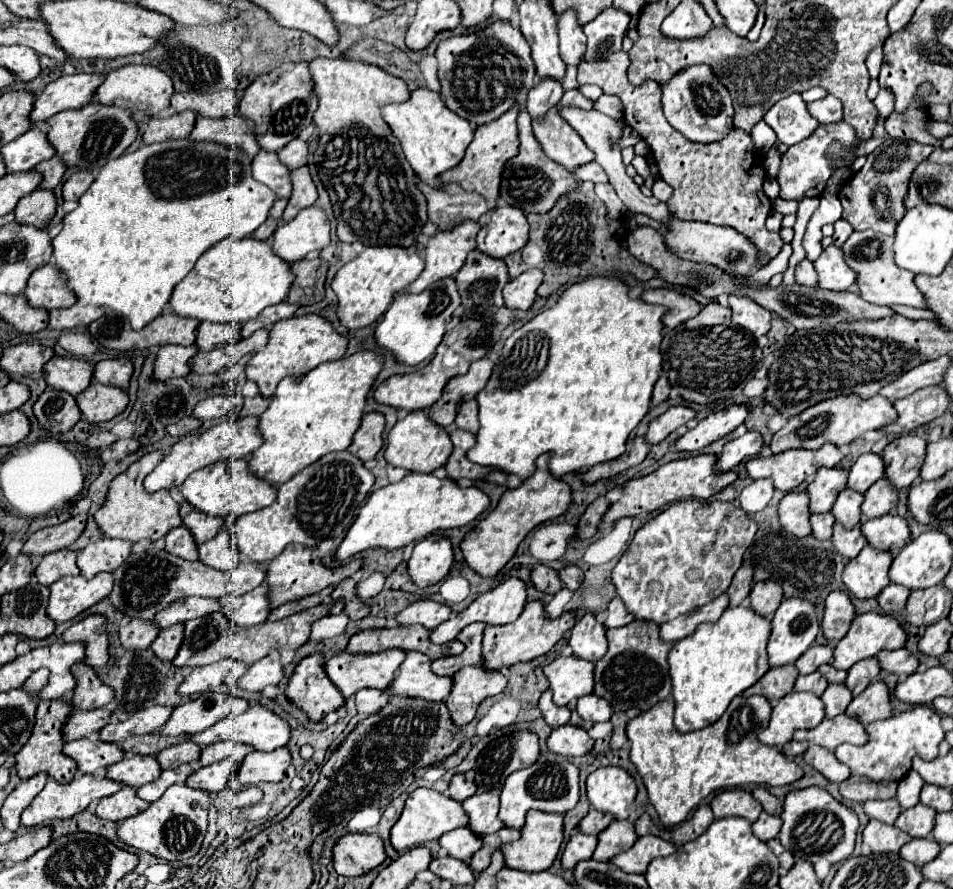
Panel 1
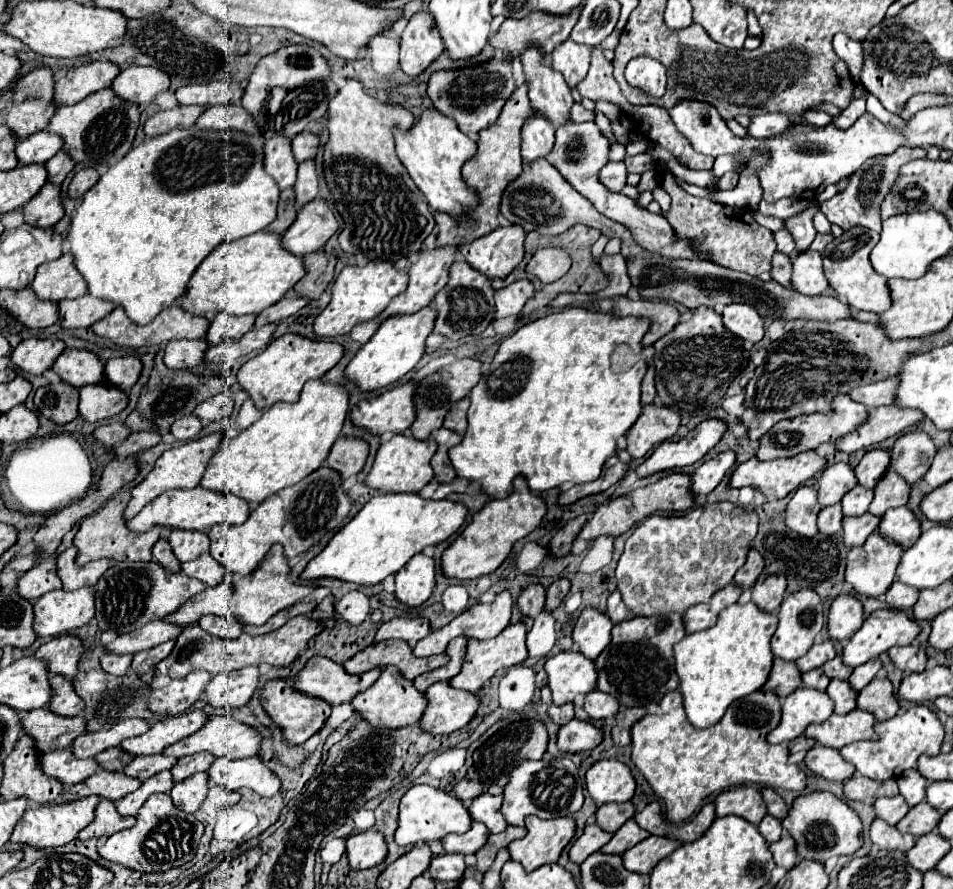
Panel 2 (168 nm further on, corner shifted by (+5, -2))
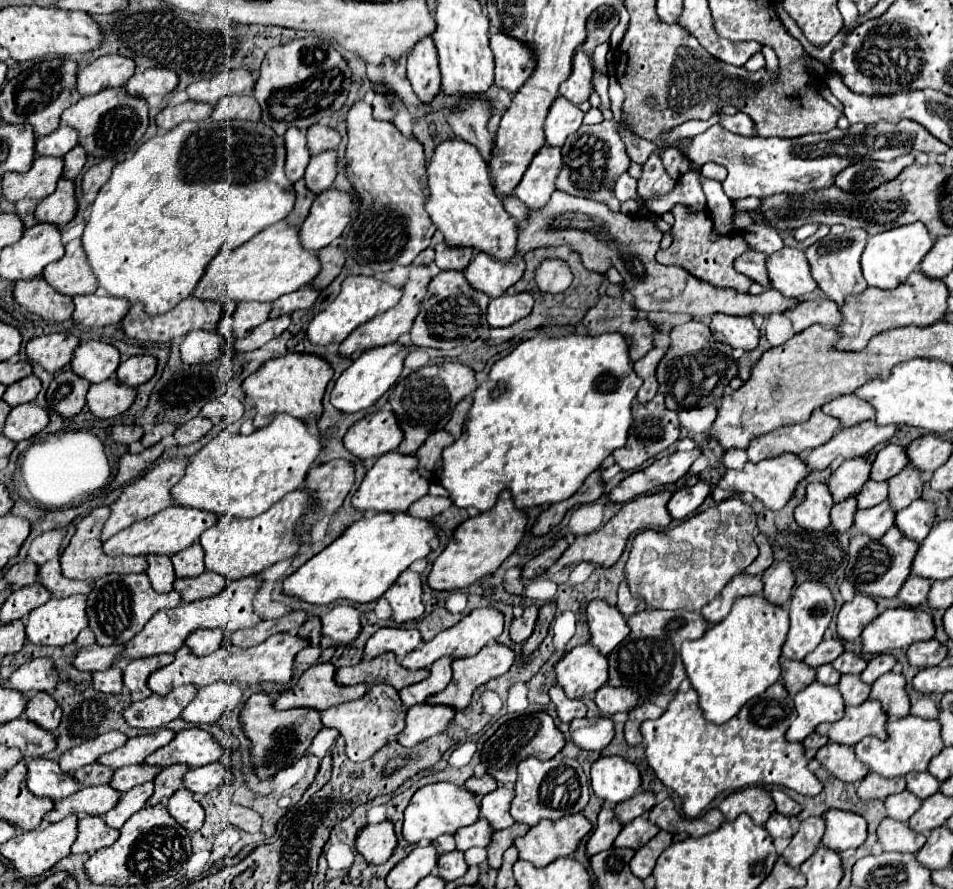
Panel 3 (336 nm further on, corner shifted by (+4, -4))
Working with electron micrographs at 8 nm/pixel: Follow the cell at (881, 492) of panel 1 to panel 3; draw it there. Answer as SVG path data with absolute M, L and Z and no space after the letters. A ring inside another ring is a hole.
M908 464L900 474L890 478L888 484L890 484L888 500L892 504L892 510L896 512L910 506L914 500L918 500L918 492L922 496L922 486L924 486L922 472L912 464Z

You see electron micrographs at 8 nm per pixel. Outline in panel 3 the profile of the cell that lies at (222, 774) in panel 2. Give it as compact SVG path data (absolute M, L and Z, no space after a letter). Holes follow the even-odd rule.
M214 762L214 764L206 764L200 768L188 770L186 778L182 782L184 782L184 788L190 790L192 794L204 796L204 794L216 790L218 786L222 786L224 778L226 778L224 766L220 762Z

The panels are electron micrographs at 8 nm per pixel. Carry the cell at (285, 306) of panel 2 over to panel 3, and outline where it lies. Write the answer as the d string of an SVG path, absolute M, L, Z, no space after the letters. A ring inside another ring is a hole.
M308 286L296 290L296 292L284 294L284 296L280 296L278 300L272 302L270 318L278 318L278 316L282 316L282 314L292 314L292 312L296 312L296 310L310 308L310 306L316 302L318 294L320 294L318 290L308 288Z

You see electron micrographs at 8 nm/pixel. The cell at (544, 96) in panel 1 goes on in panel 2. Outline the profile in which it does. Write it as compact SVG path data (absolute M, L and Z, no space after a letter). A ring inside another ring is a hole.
M533 112L521 130L521 156L523 162L533 162L541 156L547 156L555 142L555 126L549 118L541 118L541 114Z

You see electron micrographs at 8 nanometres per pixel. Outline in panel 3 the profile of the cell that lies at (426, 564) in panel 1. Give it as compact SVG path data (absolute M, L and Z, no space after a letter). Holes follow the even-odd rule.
M406 570L398 576L390 590L386 590L384 598L392 608L392 620L396 624L404 624L410 620L418 620L424 614L422 604L422 582L420 574Z

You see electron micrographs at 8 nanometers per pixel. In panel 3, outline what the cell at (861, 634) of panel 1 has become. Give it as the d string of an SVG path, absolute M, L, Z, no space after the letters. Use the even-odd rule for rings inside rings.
M916 608L884 610L862 632L864 654L882 654L894 648L908 648L914 642L934 638L936 628L930 612Z

